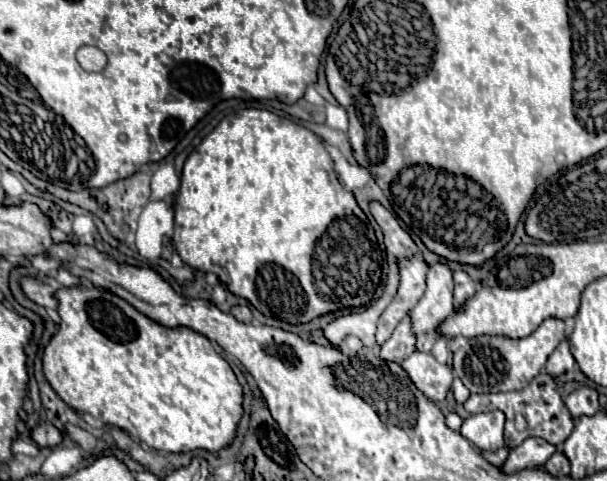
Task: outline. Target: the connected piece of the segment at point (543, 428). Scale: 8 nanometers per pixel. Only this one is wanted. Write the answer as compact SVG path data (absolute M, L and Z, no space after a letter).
M541 372L539 376L535 376L531 380L531 384L523 390L517 392L505 392L505 394L471 394L463 408L469 414L479 414L479 412L493 412L493 410L501 410L505 414L505 444L509 448L519 446L523 440L531 438L531 436L539 436L545 438L547 442L561 446L567 436L573 430L573 420L571 414L567 412L567 408L563 408L563 398L557 392L557 384L553 376L547 376L545 372Z

